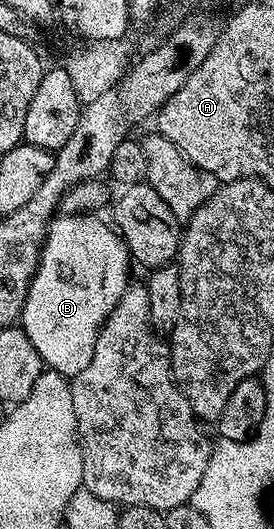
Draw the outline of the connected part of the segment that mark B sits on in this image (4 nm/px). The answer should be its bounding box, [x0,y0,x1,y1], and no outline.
[21,214,133,378]

